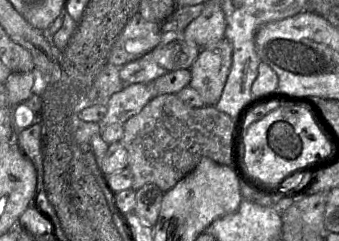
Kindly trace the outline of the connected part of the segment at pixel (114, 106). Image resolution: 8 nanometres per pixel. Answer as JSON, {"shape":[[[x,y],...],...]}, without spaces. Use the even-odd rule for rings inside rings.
{"shape":[[[152,82],[126,85],[121,91],[114,93],[109,98],[106,116],[99,122],[101,131],[112,124],[124,125],[154,97]]]}

